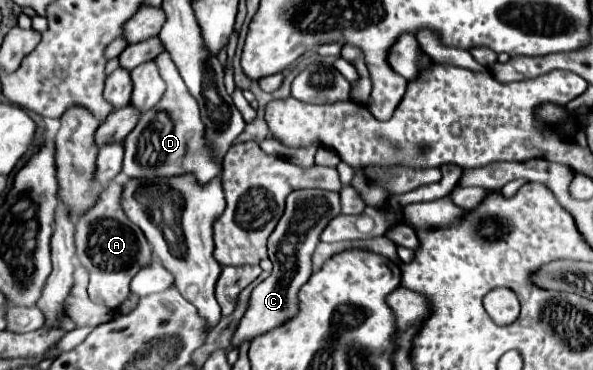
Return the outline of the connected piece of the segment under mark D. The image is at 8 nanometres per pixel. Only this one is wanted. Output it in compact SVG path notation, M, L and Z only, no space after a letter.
M163 50L153 62L157 64L161 78L165 80L167 90L159 100L159 104L149 112L145 112L139 118L139 124L133 128L133 132L123 140L125 160L121 172L127 178L157 178L157 176L175 176L183 172L193 172L199 182L209 182L213 176L221 172L221 166L215 164L213 152L207 150L197 100L189 94L167 50Z

